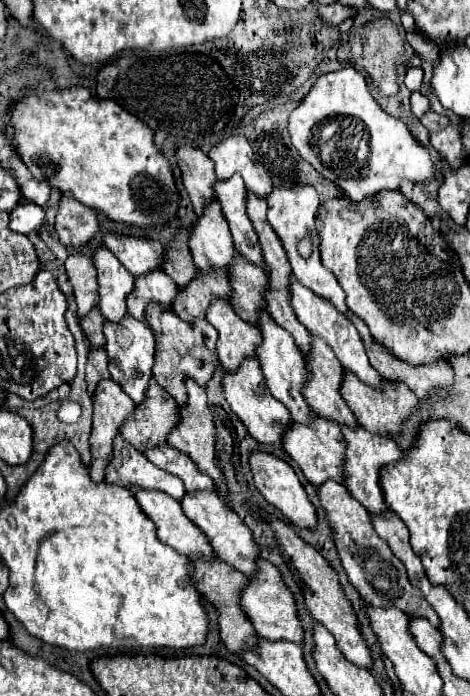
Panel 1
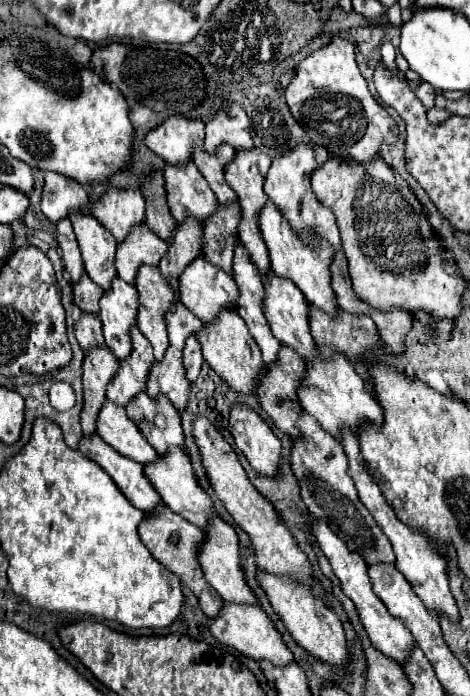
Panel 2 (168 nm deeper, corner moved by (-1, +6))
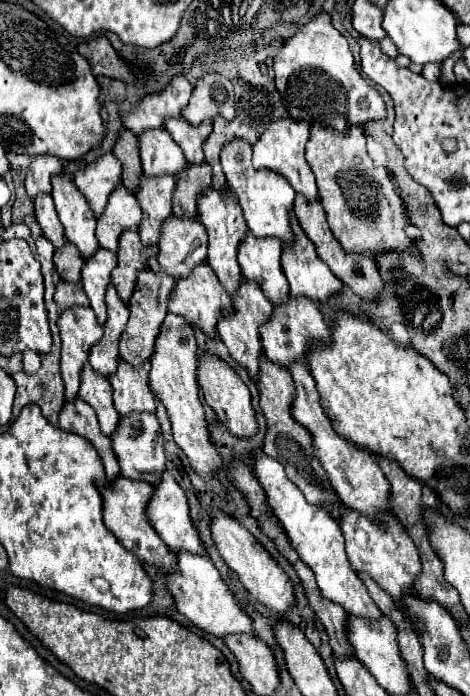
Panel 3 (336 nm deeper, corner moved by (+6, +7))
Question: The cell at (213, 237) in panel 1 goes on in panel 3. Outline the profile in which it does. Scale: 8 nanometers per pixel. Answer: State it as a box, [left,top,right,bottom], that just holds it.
[137,131,187,177]

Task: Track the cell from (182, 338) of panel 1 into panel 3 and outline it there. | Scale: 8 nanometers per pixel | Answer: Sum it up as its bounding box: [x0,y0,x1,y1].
[111,231,155,303]

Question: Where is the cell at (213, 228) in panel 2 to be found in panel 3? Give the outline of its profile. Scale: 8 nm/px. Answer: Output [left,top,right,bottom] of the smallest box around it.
[173,163,211,215]

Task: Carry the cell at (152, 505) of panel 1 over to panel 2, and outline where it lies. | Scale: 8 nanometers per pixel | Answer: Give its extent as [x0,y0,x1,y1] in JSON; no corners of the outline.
[80,434,162,514]

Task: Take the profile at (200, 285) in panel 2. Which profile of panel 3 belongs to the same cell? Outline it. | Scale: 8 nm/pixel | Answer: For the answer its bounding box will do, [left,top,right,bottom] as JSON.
[153,213,207,277]

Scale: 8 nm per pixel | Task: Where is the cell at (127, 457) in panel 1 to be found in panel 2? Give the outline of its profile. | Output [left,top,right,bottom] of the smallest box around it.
[98,402,158,466]

